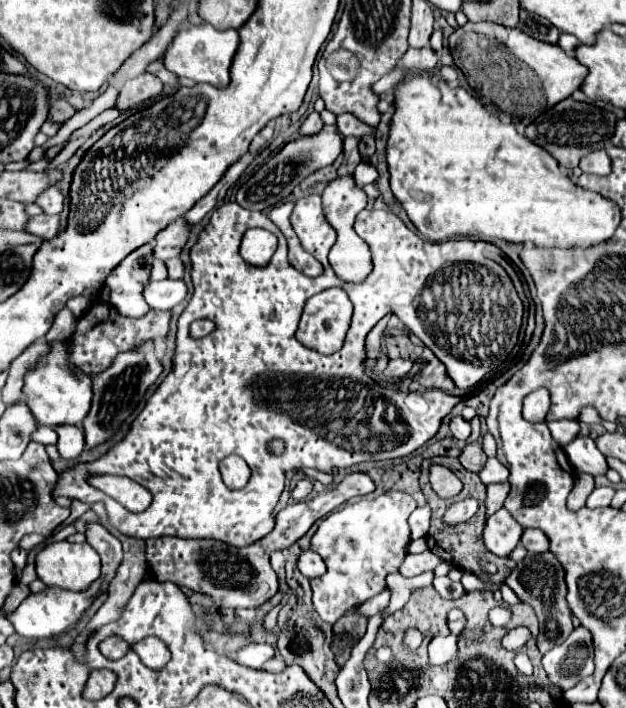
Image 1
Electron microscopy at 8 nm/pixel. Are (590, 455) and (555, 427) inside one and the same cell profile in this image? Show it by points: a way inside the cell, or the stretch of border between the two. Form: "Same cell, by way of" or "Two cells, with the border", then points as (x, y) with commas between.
Two cells, with the border (564, 448), (566, 448), (566, 446), (568, 446), (568, 444), (570, 444), (570, 442), (574, 440), (574, 438), (577, 438), (582, 433)

